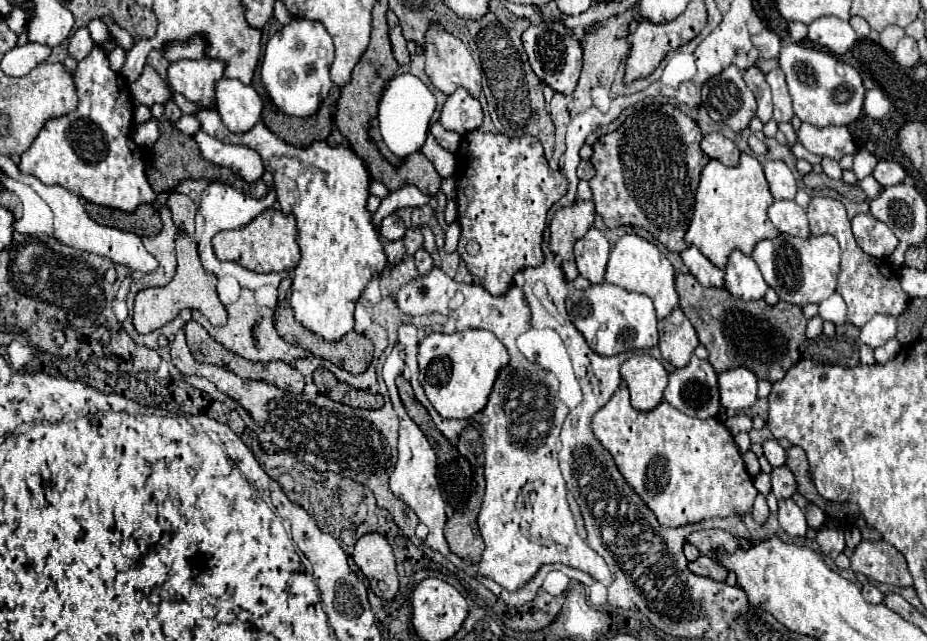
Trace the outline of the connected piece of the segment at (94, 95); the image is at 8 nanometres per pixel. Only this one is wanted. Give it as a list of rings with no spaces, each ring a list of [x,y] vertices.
[[[95,46],[79,62],[79,66],[73,74],[73,80],[75,80],[79,96],[77,110],[69,112],[65,116],[53,118],[43,126],[43,130],[39,132],[39,136],[35,138],[31,148],[21,154],[19,170],[23,174],[31,174],[31,176],[39,178],[43,184],[59,184],[93,204],[117,208],[123,212],[133,212],[137,206],[145,204],[145,202],[153,202],[155,192],[151,190],[151,186],[143,174],[141,148],[133,140],[133,102],[131,102],[131,94],[129,94],[129,86],[127,86],[125,78],[121,74],[115,74],[109,68],[105,52],[99,46]]]

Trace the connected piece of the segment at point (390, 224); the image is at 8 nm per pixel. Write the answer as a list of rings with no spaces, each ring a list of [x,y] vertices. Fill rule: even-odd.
[[[391,214],[381,222],[381,236],[385,240],[401,240],[403,234],[405,234],[405,224],[397,214]]]

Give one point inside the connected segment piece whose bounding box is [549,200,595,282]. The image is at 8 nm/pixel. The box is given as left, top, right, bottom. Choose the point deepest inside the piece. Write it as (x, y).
(569, 224)

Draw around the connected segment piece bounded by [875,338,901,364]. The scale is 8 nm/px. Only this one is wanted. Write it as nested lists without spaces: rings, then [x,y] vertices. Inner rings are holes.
[[[893,338],[893,340],[889,340],[887,344],[883,344],[881,348],[875,350],[875,360],[877,360],[879,364],[885,364],[885,362],[889,362],[891,358],[895,358],[895,354],[899,352],[899,348],[901,348],[901,344]]]

